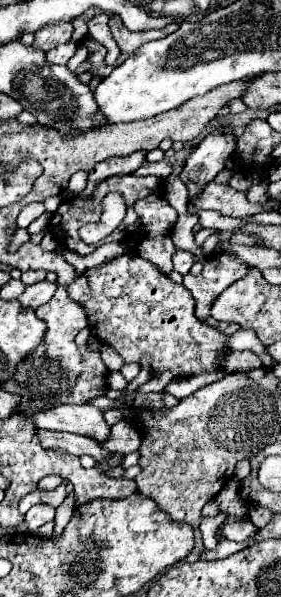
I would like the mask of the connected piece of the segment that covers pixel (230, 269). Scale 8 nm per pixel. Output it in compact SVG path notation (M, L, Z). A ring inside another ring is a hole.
M227 252L219 256L213 256L209 260L205 260L201 274L193 276L193 274L185 274L183 286L193 294L195 298L195 316L199 320L203 320L209 326L219 328L225 334L235 334L239 328L239 324L225 324L219 320L213 320L209 316L213 302L217 300L217 296L231 286L233 282L237 282L239 278L243 278L247 274L245 264L241 264L241 260L237 260L237 256L229 256Z

